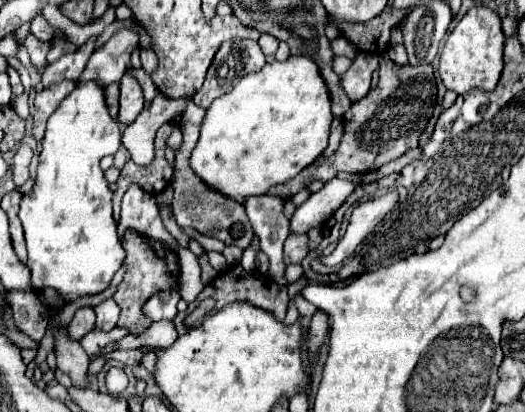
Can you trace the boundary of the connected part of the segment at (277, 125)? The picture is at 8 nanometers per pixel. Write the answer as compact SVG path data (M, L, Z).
M291 55L287 61L267 63L261 71L243 77L233 91L213 101L201 125L199 141L191 153L191 169L217 191L241 203L247 195L263 195L269 187L293 179L301 169L315 161L329 143L333 123L331 93L311 57Z

